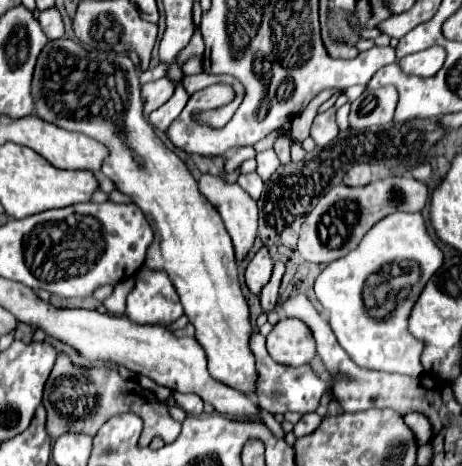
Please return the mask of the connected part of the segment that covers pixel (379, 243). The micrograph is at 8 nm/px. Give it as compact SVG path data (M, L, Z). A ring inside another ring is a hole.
M393 212L379 220L361 240L361 244L351 250L347 256L327 264L327 268L319 274L315 282L315 294L323 304L325 312L329 314L331 330L335 332L341 348L351 356L351 360L363 368L381 370L389 373L407 374L407 376L421 376L423 366L419 362L423 344L413 340L407 332L407 318L409 312L419 298L427 280L439 270L443 264L443 252L431 240L425 228L425 220L421 214L407 214L407 212ZM393 262L417 262L421 268L419 284L413 284L411 290L405 290L405 298L395 304L391 314L373 316L369 308L363 304L363 288L365 280L371 274L377 274L383 266Z

